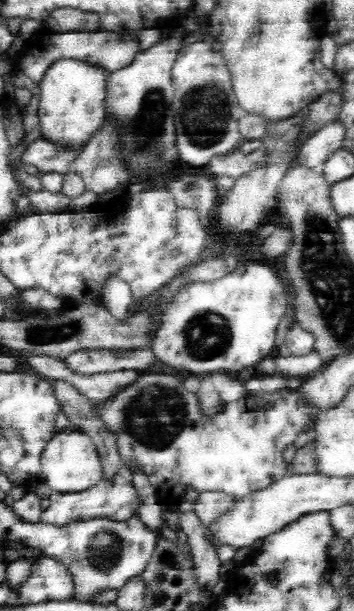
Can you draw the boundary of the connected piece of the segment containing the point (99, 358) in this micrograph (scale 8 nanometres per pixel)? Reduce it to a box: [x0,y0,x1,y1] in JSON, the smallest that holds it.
[62,350,154,377]

